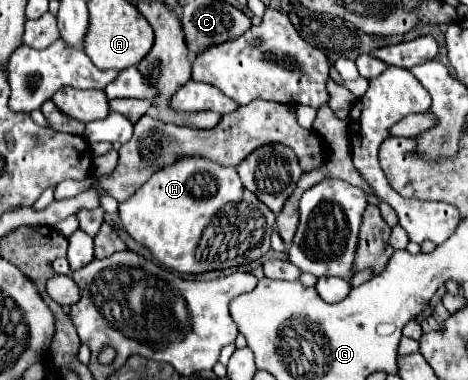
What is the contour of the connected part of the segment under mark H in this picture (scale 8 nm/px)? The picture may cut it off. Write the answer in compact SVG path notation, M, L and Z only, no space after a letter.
M182 156L174 164L156 170L134 196L120 204L118 212L122 226L136 242L146 246L162 266L184 274L242 266L262 258L270 250L270 234L274 228L274 214L242 186L236 168L220 166L202 156Z

